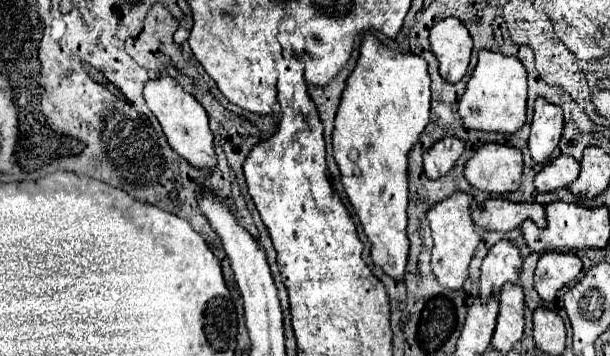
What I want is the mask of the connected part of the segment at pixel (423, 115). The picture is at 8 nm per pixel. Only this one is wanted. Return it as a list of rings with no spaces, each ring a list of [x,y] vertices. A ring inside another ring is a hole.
[[[367,33],[361,43],[361,55],[357,67],[347,79],[347,87],[341,95],[341,103],[335,115],[333,129],[333,157],[341,171],[341,183],[345,193],[363,225],[365,235],[371,241],[371,261],[381,267],[389,277],[403,281],[405,267],[409,257],[409,239],[407,239],[407,205],[409,205],[409,181],[407,181],[407,161],[409,151],[419,141],[423,129],[429,123],[429,75],[425,59],[411,53],[397,53],[381,45],[381,41]],[[355,151],[357,159],[351,159],[349,153]]]

